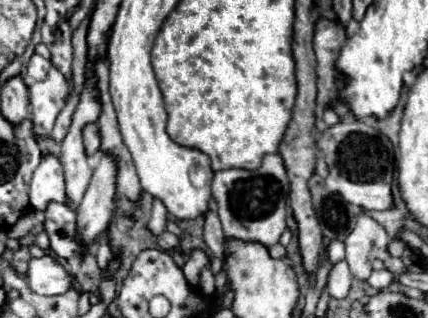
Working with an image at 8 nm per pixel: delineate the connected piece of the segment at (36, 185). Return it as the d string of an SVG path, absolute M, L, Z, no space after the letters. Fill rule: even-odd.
M53 155L43 157L41 165L31 177L29 187L29 201L37 211L45 211L45 205L49 205L49 201L65 203L65 175L59 159Z

